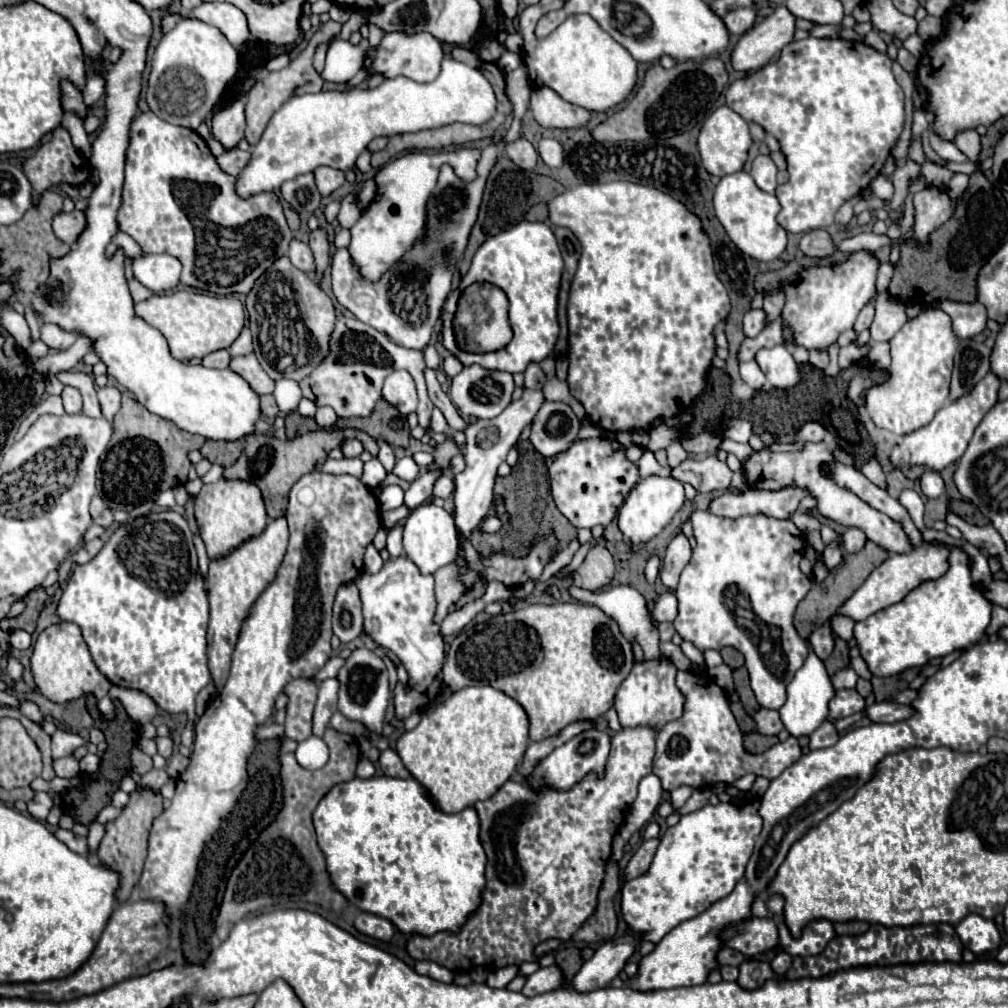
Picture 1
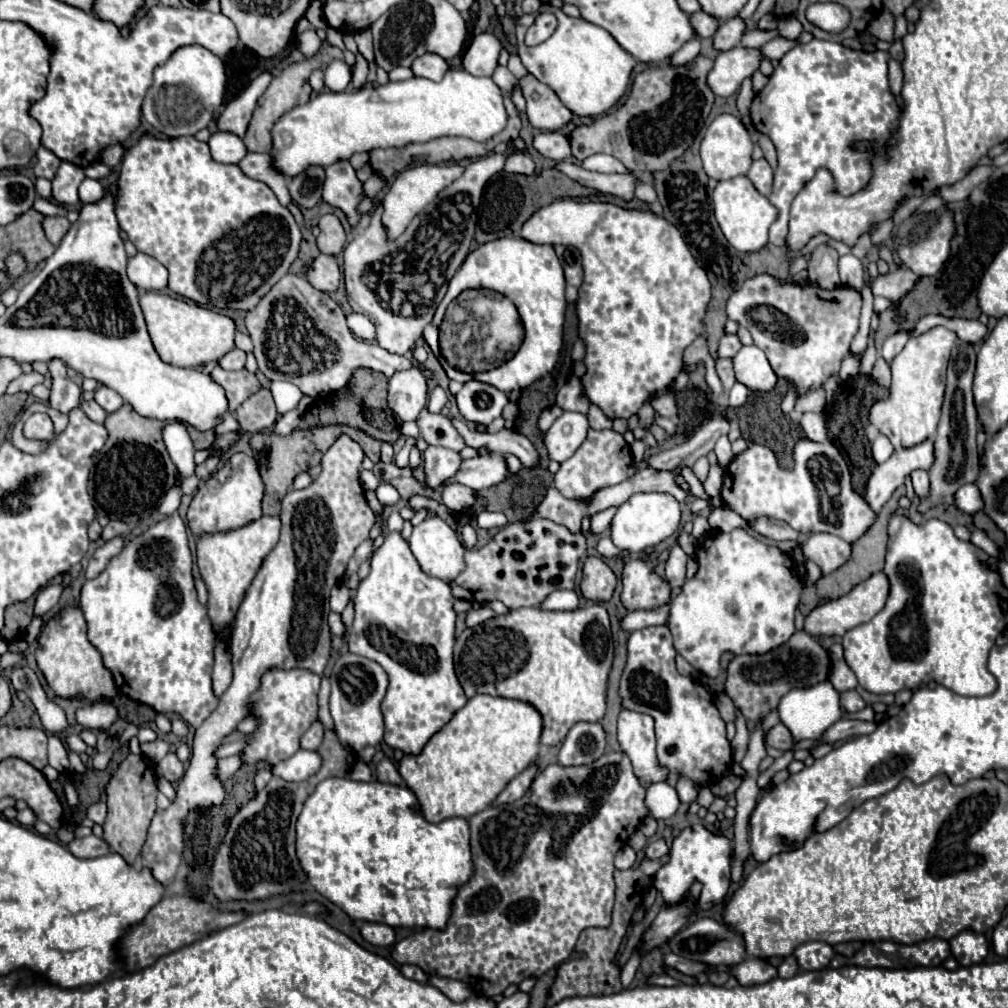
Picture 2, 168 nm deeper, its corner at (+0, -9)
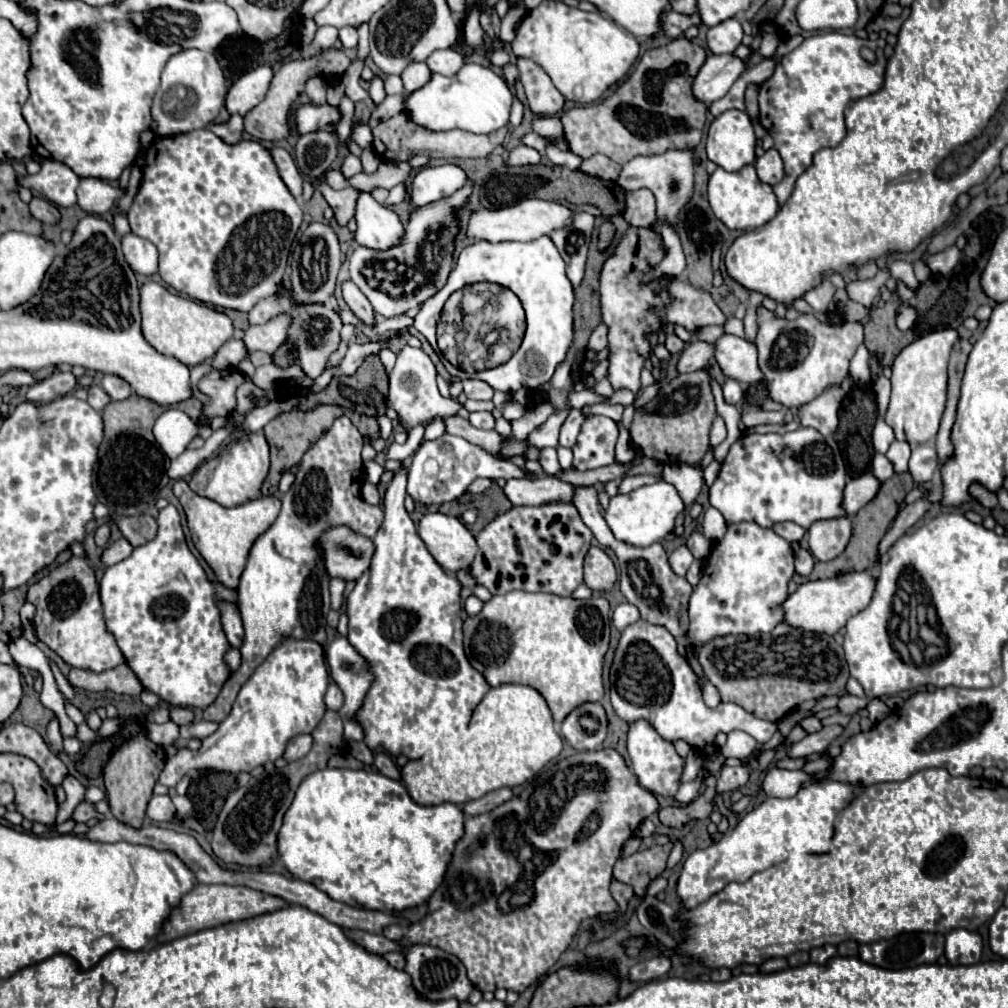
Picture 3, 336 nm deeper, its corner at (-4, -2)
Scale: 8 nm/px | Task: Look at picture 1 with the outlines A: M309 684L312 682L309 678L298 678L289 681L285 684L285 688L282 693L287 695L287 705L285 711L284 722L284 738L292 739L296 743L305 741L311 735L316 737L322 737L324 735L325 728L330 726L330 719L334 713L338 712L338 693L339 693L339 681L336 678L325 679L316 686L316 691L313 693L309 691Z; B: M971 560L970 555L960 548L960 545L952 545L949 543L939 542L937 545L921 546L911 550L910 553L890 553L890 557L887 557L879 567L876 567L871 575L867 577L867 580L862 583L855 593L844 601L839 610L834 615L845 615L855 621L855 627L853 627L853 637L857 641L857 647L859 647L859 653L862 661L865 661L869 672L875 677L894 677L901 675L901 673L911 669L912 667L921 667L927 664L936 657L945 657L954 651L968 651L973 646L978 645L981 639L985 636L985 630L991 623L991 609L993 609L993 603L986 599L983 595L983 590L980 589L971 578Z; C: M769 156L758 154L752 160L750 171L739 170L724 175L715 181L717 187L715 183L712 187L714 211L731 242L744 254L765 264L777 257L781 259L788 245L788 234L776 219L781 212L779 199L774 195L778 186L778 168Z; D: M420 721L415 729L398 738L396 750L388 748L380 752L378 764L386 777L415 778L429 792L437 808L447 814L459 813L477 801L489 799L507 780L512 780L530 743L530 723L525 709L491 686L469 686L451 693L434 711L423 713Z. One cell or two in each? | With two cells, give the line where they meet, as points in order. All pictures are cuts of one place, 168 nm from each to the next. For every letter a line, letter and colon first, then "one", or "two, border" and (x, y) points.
A: two, border (316, 690), (317, 695), (311, 718), (312, 734)
B: two, border (944, 544), (948, 553), (948, 566), (939, 577), (919, 582), (900, 601), (855, 622)
C: two, border (749, 172), (754, 182), (762, 190), (773, 194)
D: two, border (396, 750), (402, 764), (412, 777)

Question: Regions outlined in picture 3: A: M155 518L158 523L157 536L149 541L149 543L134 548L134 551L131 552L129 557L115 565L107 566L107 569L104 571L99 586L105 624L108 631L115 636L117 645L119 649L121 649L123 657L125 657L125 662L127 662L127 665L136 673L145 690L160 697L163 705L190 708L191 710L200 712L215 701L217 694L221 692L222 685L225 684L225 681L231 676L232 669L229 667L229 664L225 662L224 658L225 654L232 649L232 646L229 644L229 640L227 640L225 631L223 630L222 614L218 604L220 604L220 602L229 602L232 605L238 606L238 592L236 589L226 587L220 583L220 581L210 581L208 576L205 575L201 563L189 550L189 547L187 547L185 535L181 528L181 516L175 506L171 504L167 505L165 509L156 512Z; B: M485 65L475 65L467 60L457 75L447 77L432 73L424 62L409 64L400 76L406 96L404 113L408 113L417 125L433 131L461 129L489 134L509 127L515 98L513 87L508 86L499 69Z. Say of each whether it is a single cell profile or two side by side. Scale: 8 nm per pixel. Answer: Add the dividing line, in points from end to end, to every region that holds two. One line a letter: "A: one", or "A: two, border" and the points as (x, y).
A: one
B: two, border (432, 73), (423, 86), (410, 94), (405, 94)

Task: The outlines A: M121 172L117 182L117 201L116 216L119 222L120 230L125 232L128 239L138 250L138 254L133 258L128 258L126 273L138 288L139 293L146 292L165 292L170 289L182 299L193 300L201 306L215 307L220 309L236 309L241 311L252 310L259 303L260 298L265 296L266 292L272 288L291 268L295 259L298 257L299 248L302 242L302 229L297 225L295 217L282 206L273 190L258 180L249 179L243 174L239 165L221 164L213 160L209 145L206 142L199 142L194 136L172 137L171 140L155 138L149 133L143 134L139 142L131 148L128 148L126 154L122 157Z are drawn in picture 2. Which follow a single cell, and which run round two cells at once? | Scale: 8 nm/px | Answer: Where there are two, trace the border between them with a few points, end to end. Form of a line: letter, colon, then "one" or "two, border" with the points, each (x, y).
A: two, border (138, 253), (147, 253), (154, 257), (168, 271), (168, 288)

